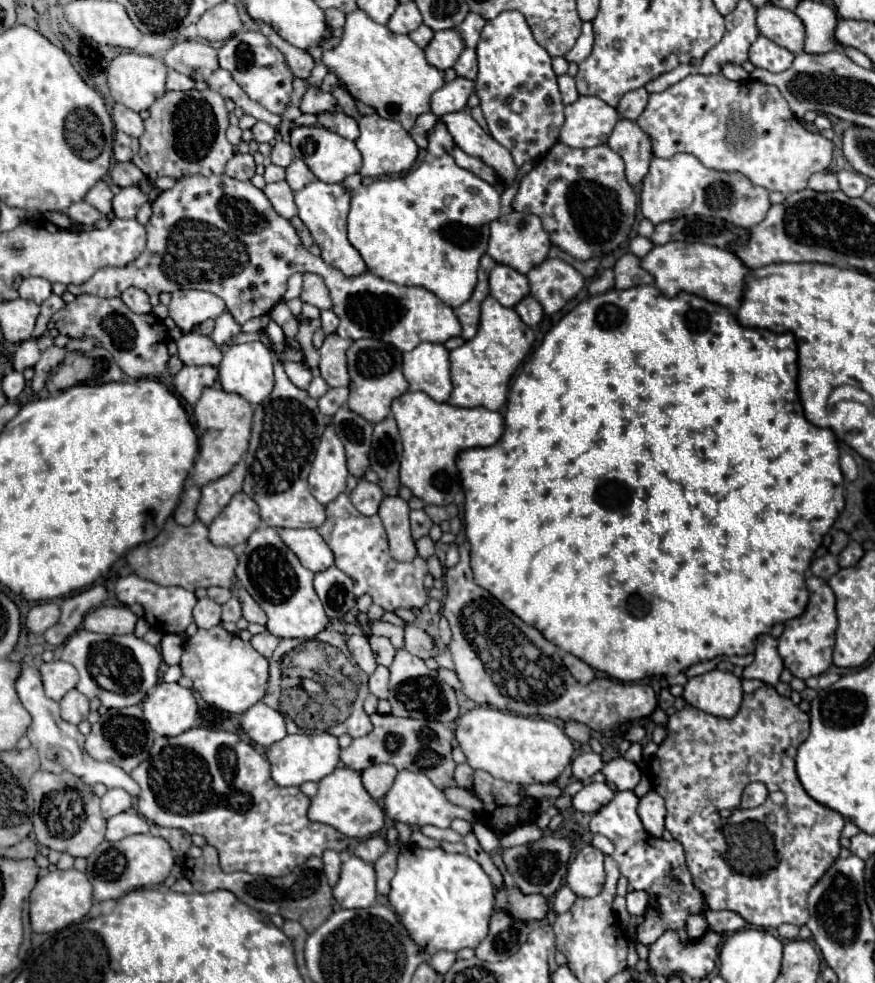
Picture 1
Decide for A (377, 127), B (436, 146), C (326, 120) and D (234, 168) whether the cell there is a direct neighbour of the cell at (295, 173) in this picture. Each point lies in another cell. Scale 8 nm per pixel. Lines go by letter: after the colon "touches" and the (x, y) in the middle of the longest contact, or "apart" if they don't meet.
A: apart
B: apart
C: apart
D: apart

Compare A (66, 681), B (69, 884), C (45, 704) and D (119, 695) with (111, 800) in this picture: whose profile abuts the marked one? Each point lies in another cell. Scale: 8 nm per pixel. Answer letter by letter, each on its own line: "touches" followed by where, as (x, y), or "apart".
A: apart
B: apart
C: touches (123, 790)
D: apart

